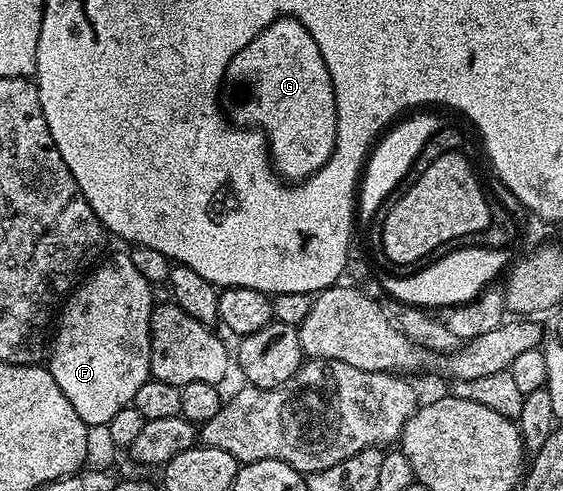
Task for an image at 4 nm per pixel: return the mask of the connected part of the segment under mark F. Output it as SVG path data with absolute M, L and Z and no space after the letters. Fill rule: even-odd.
M127 253L103 262L73 289L63 303L50 338L50 353L46 358L46 369L54 376L58 388L62 388L66 400L74 404L74 412L78 412L87 426L107 426L120 409L131 407L134 392L148 382L152 373L150 320L154 309L153 283L148 282L138 268L134 268L134 260Z

